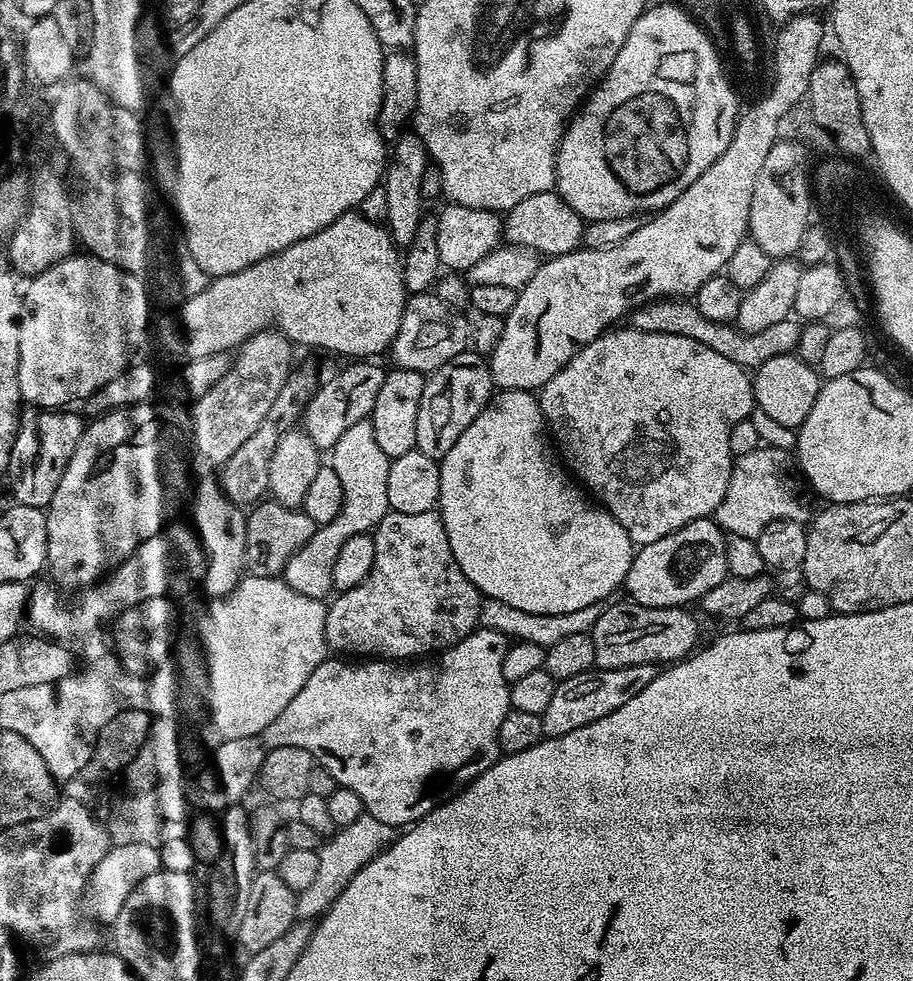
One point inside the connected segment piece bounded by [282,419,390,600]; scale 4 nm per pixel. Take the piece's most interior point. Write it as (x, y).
(361, 467)

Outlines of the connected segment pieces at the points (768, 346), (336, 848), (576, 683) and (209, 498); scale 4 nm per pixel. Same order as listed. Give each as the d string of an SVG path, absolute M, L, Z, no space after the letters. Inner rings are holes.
M665 298L651 300L643 304L630 316L631 327L643 332L665 332L666 334L678 334L682 338L694 338L694 342L702 342L702 346L710 346L717 354L723 354L730 358L738 366L745 370L755 370L762 366L762 362L770 362L775 356L787 356L795 353L800 346L801 321L789 318L782 322L774 322L774 326L766 326L766 330L757 332L744 332L736 327L735 323L723 324L722 322L710 322L698 310L695 302L688 298Z
M367 814L358 818L358 822L350 822L350 826L337 828L331 836L321 843L318 849L318 878L307 890L302 890L296 898L296 914L301 920L315 921L331 908L338 894L346 890L350 878L362 870L378 853L383 852L394 839L393 825L378 822L378 818Z
M639 664L625 668L602 668L578 674L578 678L559 681L554 690L554 699L550 701L550 706L546 706L542 717L545 737L570 734L570 730L578 730L578 726L590 726L590 722L598 722L598 718L614 714L614 710L630 702L638 690L646 690L646 686L654 682L657 671L657 665Z
M215 475L213 477L204 476L197 482L196 493L192 496L192 520L191 523L199 537L206 559L202 587L209 592L207 594L209 597L228 596L239 586L246 572L246 522L248 517L245 509L229 500L223 485Z

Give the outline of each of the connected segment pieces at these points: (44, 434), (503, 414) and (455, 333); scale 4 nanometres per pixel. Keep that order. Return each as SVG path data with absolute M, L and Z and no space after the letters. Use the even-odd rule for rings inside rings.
M40 410L21 423L18 434L14 438L14 446L10 450L10 466L6 473L7 491L11 499L22 506L34 506L47 509L54 498L54 490L58 490L58 482L62 482L62 474L66 474L66 466L82 438L86 424L72 413L72 410Z
M504 390L493 395L489 404L478 414L478 418L474 418L474 422L470 422L470 426L462 430L462 438L458 438L454 446L450 446L450 454L446 454L443 460L439 461L439 465L438 511L446 526L446 538L450 542L450 550L454 550L454 562L462 566L462 574L466 574L470 582L474 582L481 597L506 602L506 606L514 606L517 610L526 610L530 614L574 614L574 610L582 610L582 606L590 606L599 600L607 601L608 595L623 585L632 565L634 555L632 540L626 534L626 530L622 530L619 522L608 512L608 509L589 499L582 491L581 485L566 471L565 465L558 459L550 443L539 399L531 391Z
M429 290L409 295L404 302L404 317L400 323L400 329L390 349L390 357L392 356L393 360L391 363L398 368L425 374L438 371L442 365L450 362L457 354L469 347L470 324L467 324L462 317L464 316L459 311L452 309L450 305L438 298L435 291Z

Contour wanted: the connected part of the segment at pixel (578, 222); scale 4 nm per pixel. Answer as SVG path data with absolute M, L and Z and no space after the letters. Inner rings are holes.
M555 190L522 198L502 220L502 236L509 245L528 248L541 257L561 256L581 247L586 221Z

